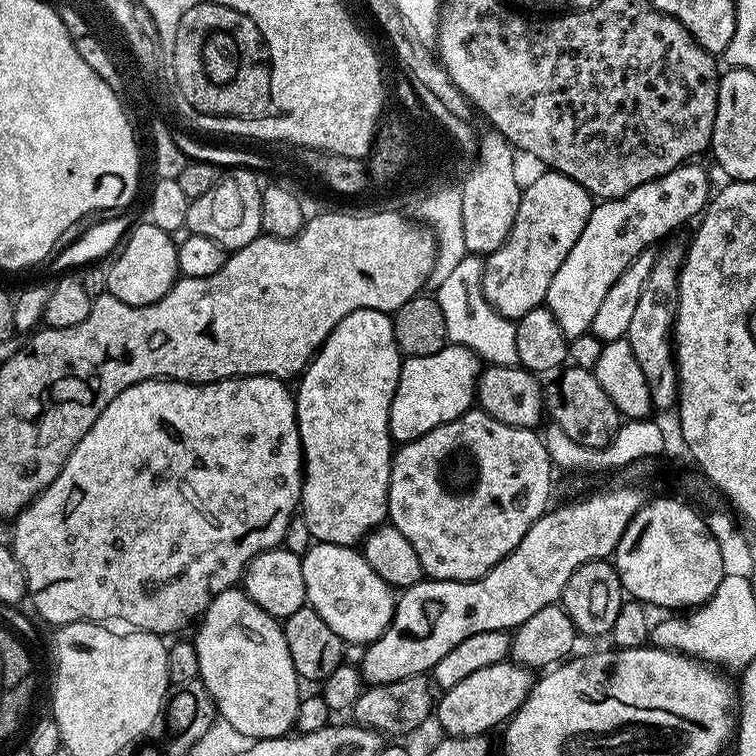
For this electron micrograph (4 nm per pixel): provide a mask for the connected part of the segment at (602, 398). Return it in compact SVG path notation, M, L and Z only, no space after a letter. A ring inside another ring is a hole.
M568 366L560 374L560 381L552 389L549 387L546 392L547 419L558 425L562 434L566 434L566 438L578 442L578 446L606 447L620 429L622 417L614 402L606 398L606 390L598 386L595 371Z

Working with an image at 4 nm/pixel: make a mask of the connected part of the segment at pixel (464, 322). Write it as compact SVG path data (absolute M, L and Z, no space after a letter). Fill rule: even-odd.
M467 254L462 262L435 289L434 297L442 308L449 341L468 348L485 365L516 364L518 349L515 341L516 325L492 308L483 293L484 260L479 255Z

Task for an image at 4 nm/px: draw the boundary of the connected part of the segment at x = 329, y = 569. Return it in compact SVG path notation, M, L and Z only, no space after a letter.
M315 541L302 560L302 580L307 603L325 619L327 626L346 644L363 644L376 641L391 623L384 620L384 592L390 589L387 582L374 572L363 553L351 545Z

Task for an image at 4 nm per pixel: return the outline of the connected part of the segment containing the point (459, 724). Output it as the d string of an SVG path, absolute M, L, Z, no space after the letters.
M505 662L485 666L483 670L462 678L458 686L450 686L439 693L434 704L434 720L440 723L440 732L445 737L483 736L491 733L491 728L499 729L512 719L530 694L533 683L533 673L518 663Z

